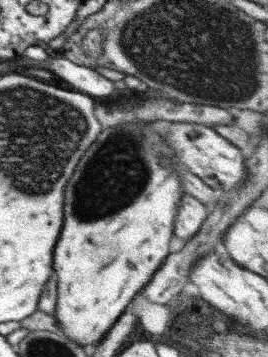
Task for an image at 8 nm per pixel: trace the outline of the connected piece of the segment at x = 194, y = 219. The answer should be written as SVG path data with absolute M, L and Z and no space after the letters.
M180 195L177 215L173 222L173 234L176 238L190 239L205 222L209 215L202 203L192 196Z

